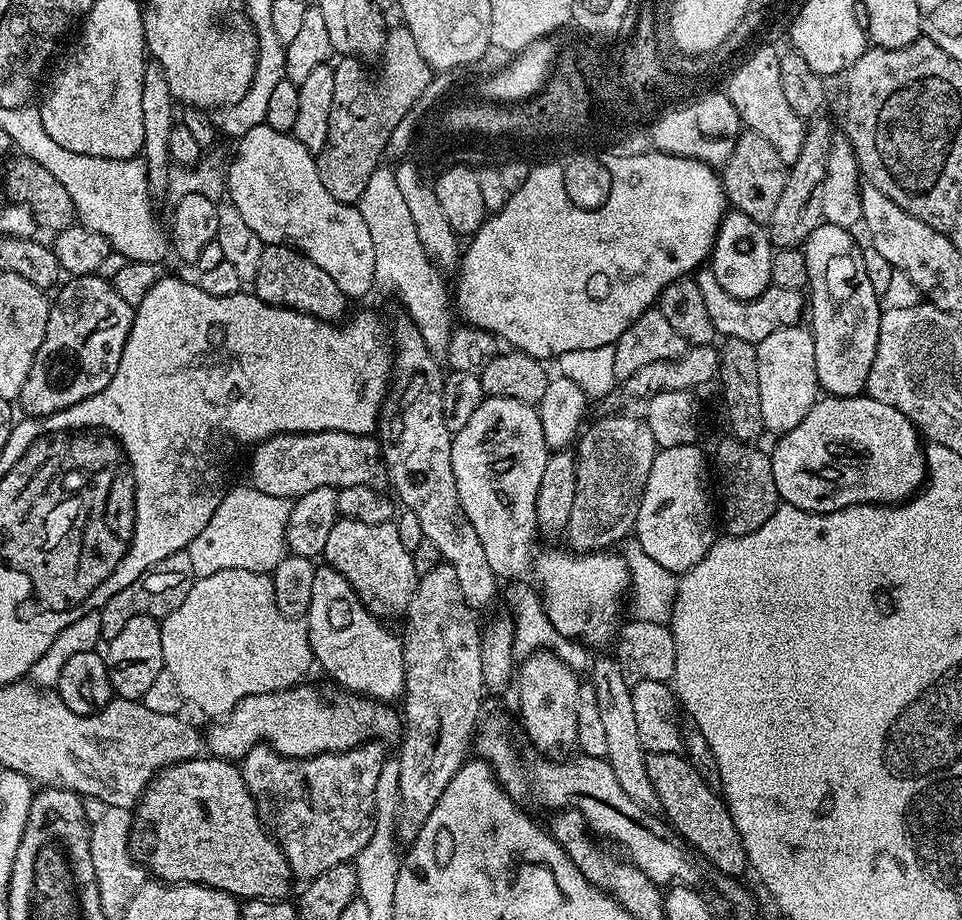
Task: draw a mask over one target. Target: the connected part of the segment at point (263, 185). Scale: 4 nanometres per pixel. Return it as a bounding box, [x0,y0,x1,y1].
[226,123,376,298]

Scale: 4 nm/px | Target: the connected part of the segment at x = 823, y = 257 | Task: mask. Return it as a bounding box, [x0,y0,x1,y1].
[802,222,882,396]

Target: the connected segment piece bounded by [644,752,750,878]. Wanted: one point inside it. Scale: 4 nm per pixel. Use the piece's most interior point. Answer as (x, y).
(699, 816)

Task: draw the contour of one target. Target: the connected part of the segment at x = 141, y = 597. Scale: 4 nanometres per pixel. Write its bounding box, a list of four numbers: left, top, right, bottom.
[99,551,195,643]

